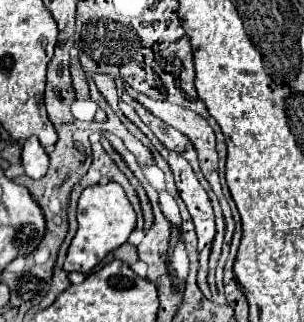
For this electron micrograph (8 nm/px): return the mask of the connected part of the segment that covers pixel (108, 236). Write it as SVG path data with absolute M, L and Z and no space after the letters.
M107 182L103 186L101 184L89 186L81 192L79 206L77 206L77 222L79 222L79 228L75 238L71 240L63 270L65 272L77 270L77 272L89 274L111 250L127 242L131 230L135 228L135 212L123 188L115 182Z

